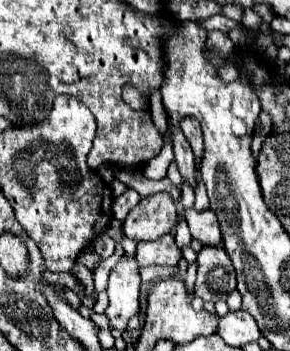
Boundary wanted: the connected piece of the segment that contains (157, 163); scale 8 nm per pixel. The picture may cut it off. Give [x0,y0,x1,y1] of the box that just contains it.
[141,129,174,179]

